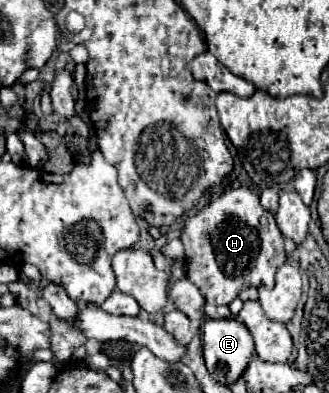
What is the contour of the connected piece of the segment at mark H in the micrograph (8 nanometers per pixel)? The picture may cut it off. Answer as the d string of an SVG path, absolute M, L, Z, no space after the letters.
M249 188L227 190L191 216L185 222L181 242L187 258L187 278L213 306L229 306L249 286L273 288L277 268L287 260L283 234L273 214L261 208L259 196Z

